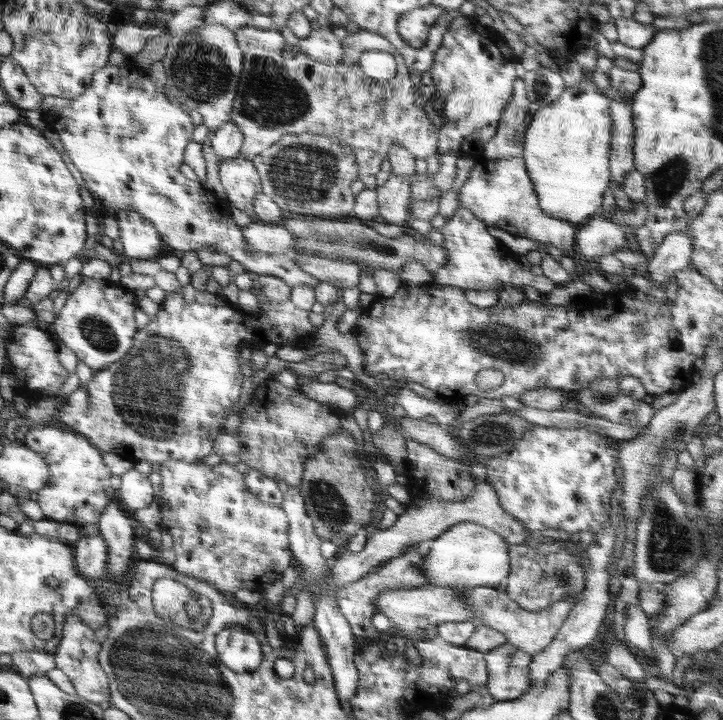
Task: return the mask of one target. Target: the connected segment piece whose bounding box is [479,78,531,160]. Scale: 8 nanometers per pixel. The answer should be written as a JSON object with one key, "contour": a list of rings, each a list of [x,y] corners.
{"contour":[[[517,78],[514,81],[512,99],[504,107],[496,134],[479,146],[479,157],[489,160],[523,157],[525,132],[529,120],[530,100],[528,100],[525,82]]]}

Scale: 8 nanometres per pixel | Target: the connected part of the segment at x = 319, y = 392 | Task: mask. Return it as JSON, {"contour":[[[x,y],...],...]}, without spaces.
{"contour":[[[311,378],[303,380],[299,388],[302,394],[308,398],[321,403],[329,403],[331,406],[340,408],[343,412],[356,406],[361,400],[354,390],[339,386],[335,381],[320,382]]]}

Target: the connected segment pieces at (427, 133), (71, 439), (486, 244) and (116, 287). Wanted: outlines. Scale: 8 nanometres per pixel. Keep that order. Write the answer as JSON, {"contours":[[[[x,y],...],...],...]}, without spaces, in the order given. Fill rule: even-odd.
{"contours":[[[[252,24],[235,30],[238,46],[243,52],[242,74],[234,99],[230,120],[234,121],[242,133],[244,142],[240,156],[252,161],[260,152],[276,144],[282,135],[290,133],[312,133],[338,137],[352,147],[355,161],[359,167],[358,179],[365,188],[377,188],[376,174],[381,171],[381,164],[387,160],[392,143],[404,145],[415,158],[426,159],[438,153],[437,128],[430,122],[424,111],[425,101],[418,86],[410,79],[400,53],[384,36],[364,29],[347,34],[341,41],[342,59],[336,64],[321,63],[312,56],[305,55],[300,47],[293,46],[284,39],[280,31],[268,28],[256,28]],[[381,50],[390,52],[397,64],[396,75],[390,80],[376,80],[364,74],[360,67],[360,56],[364,52]]],[[[54,426],[32,428],[25,434],[25,446],[44,457],[50,469],[50,480],[38,493],[38,504],[44,519],[82,527],[96,524],[106,506],[117,499],[110,484],[113,475],[103,461],[103,453],[84,435]]],[[[463,207],[440,228],[444,241],[443,247],[448,251],[448,259],[443,267],[433,275],[433,283],[448,285],[468,290],[501,291],[506,284],[514,284],[524,290],[524,286],[541,288],[541,277],[531,271],[520,268],[519,255],[492,237],[487,226]]],[[[82,278],[78,287],[69,293],[64,308],[52,324],[54,337],[59,344],[68,346],[80,362],[84,362],[97,372],[109,364],[118,362],[132,348],[134,335],[139,329],[134,318],[137,309],[139,309],[139,301],[131,289],[125,289],[120,284],[112,283],[109,280]]]]}

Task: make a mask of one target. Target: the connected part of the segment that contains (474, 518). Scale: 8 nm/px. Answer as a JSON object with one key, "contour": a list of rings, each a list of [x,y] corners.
{"contour":[[[482,483],[476,485],[474,492],[460,502],[443,502],[442,500],[434,500],[434,498],[426,498],[426,500],[420,500],[420,502],[411,501],[407,505],[406,511],[398,516],[393,526],[384,530],[377,530],[372,536],[367,537],[366,544],[360,552],[354,553],[343,548],[333,560],[330,560],[328,586],[337,591],[344,585],[356,582],[372,569],[380,567],[384,561],[400,556],[400,553],[404,553],[408,547],[418,546],[419,542],[424,540],[434,540],[445,530],[452,528],[454,524],[462,522],[472,522],[490,528],[492,531],[500,533],[509,545],[524,545],[526,538],[533,535],[520,519],[516,519],[516,517],[504,511],[504,508],[500,505],[496,489],[490,483]]]}

